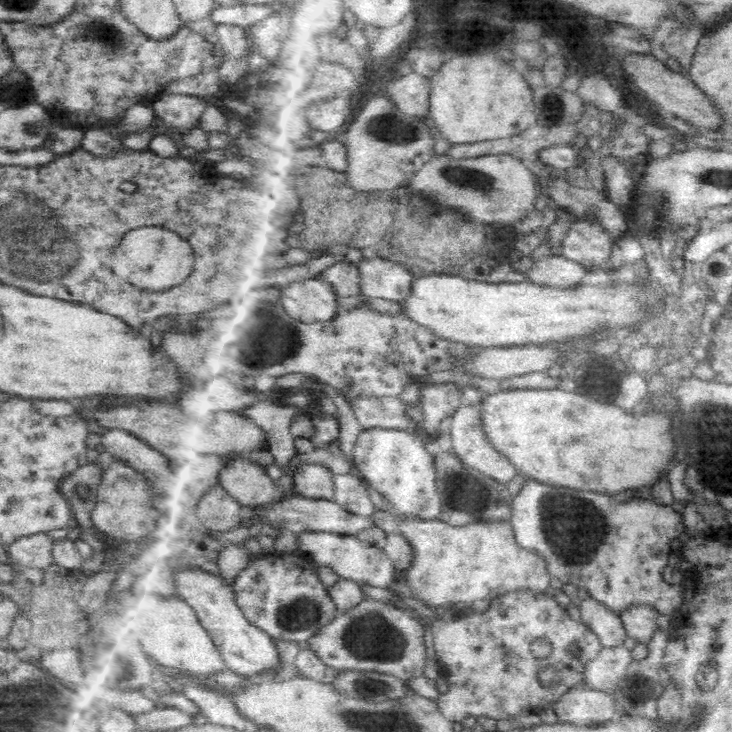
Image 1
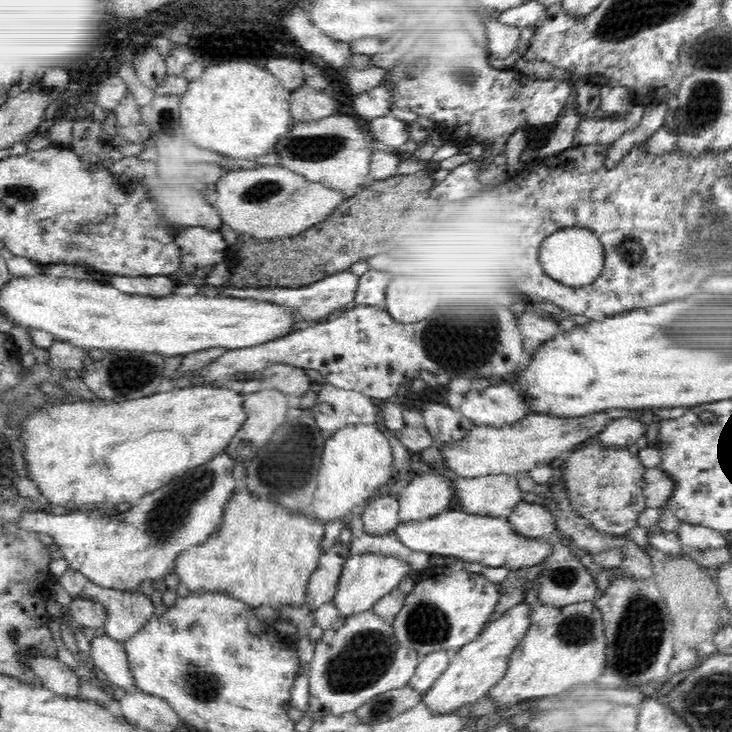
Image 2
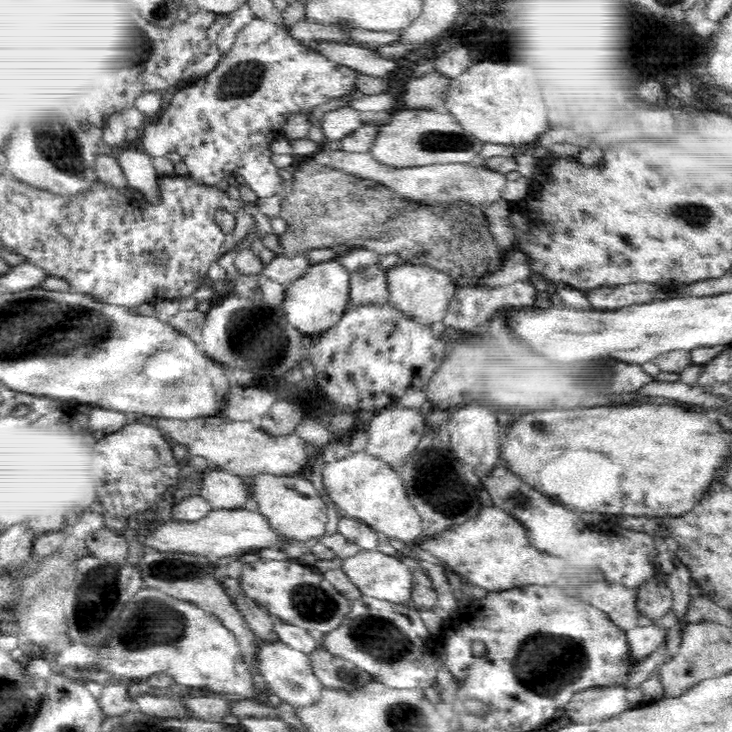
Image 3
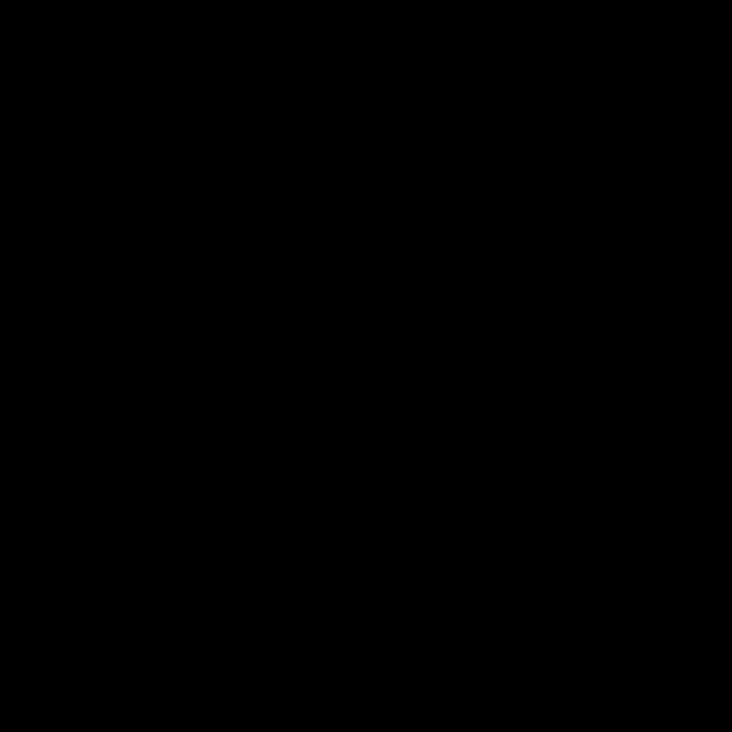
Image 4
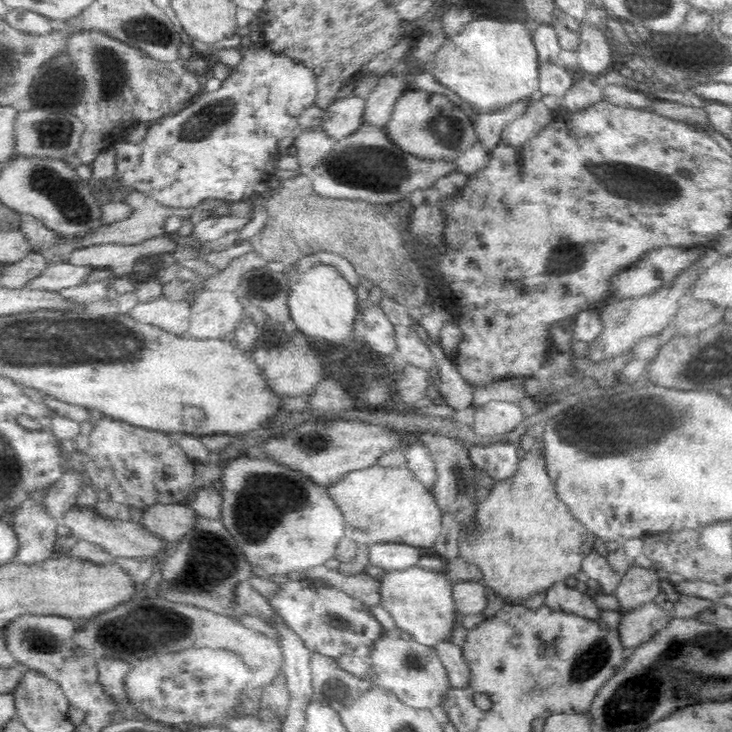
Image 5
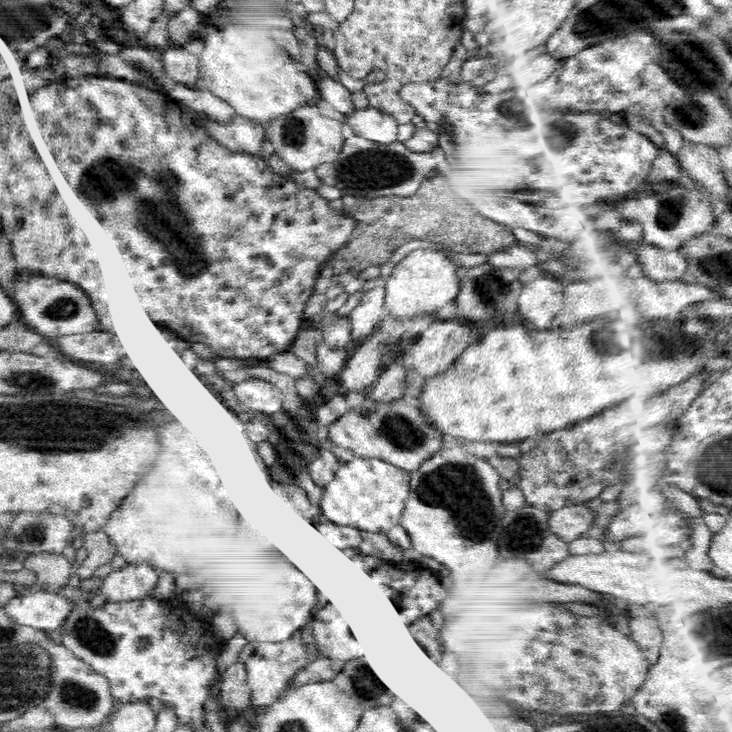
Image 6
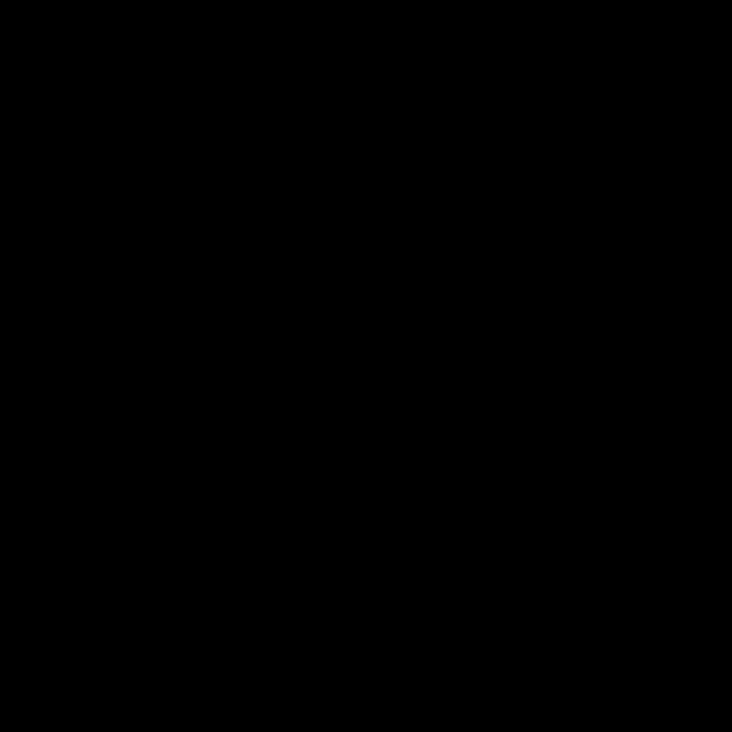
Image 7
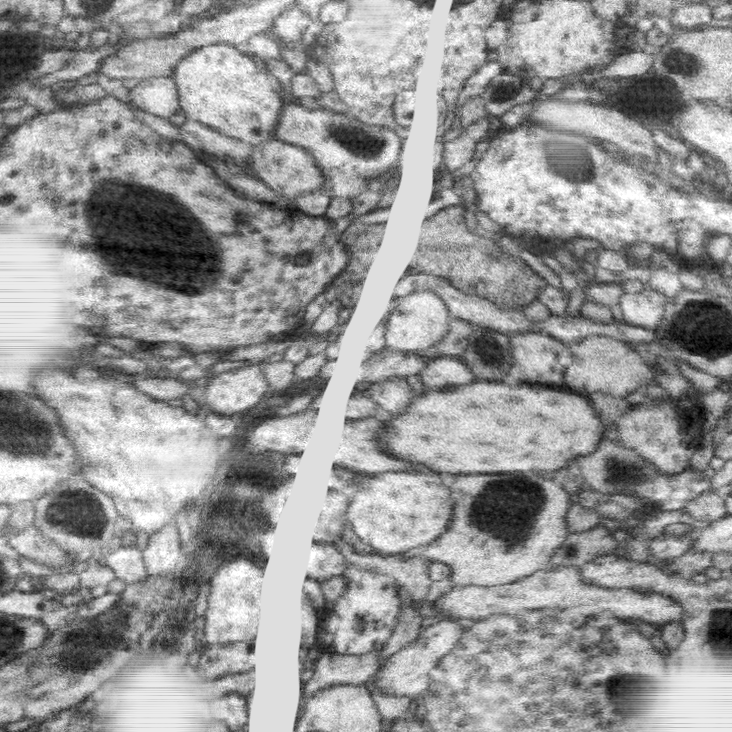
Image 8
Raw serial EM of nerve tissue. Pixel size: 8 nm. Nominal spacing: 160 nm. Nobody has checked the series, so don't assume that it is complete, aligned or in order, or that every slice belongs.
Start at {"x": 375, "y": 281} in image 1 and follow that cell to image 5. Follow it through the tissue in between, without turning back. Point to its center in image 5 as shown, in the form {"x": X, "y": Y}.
{"x": 411, "y": 345}

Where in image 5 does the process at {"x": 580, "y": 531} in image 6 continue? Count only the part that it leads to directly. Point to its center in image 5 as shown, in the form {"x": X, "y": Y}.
{"x": 168, "y": 523}

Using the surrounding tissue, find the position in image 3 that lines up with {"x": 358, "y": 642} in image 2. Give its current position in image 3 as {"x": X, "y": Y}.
{"x": 375, "y": 619}

